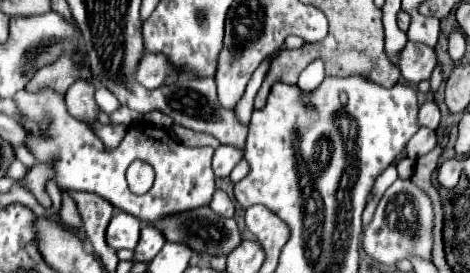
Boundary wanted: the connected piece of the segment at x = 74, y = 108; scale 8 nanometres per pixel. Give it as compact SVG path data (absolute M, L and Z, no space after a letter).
M76 79L66 93L68 113L74 119L86 123L90 129L98 121L98 111L100 111L98 103L94 99L94 91L96 91L96 87L90 79Z

